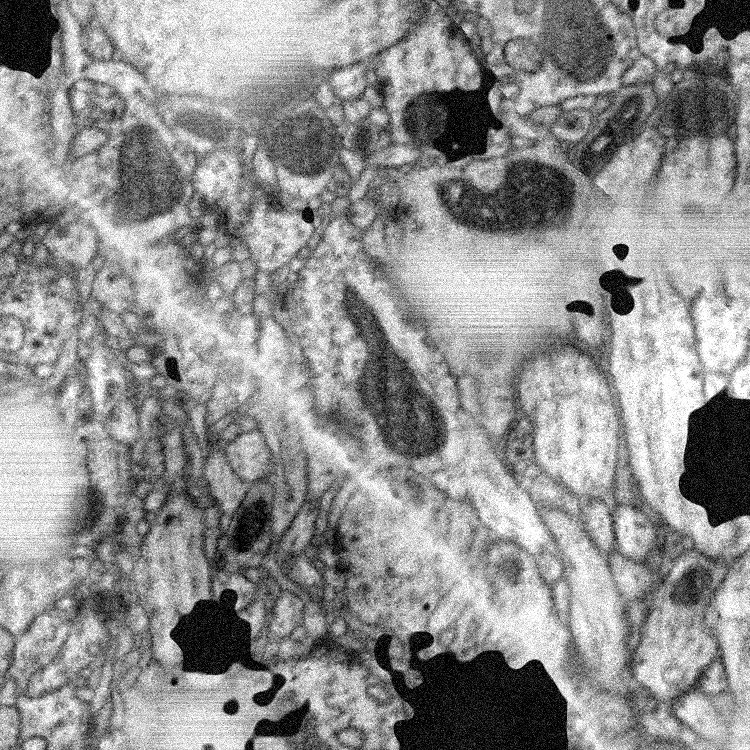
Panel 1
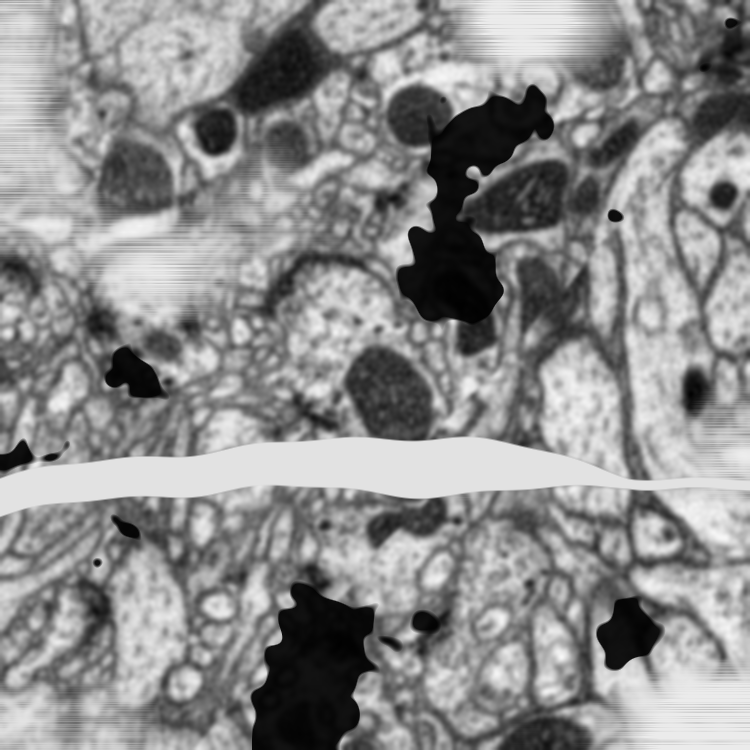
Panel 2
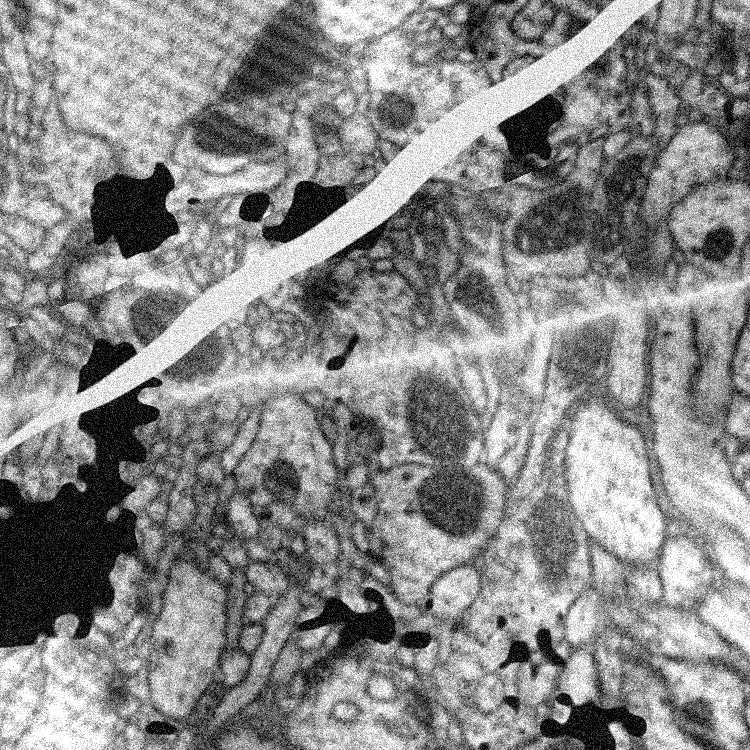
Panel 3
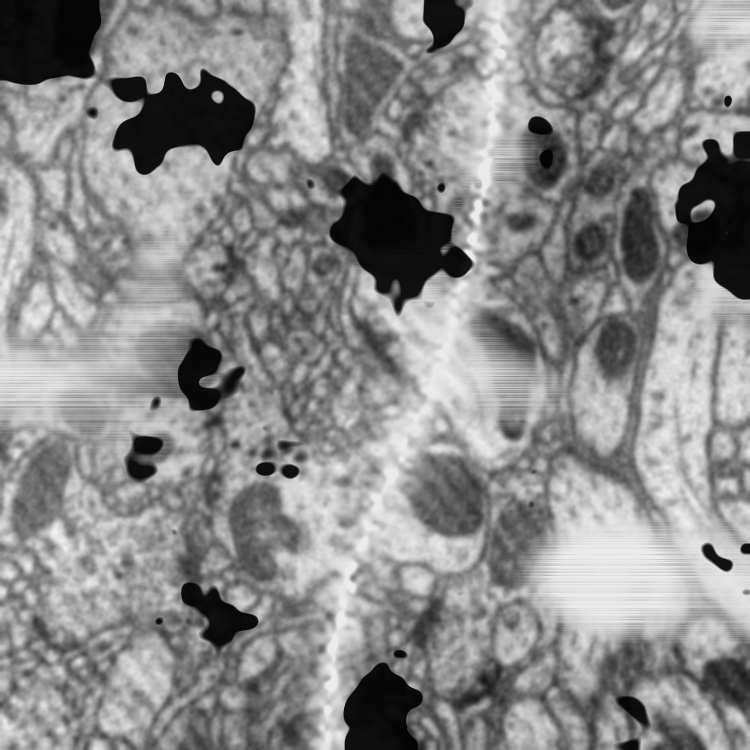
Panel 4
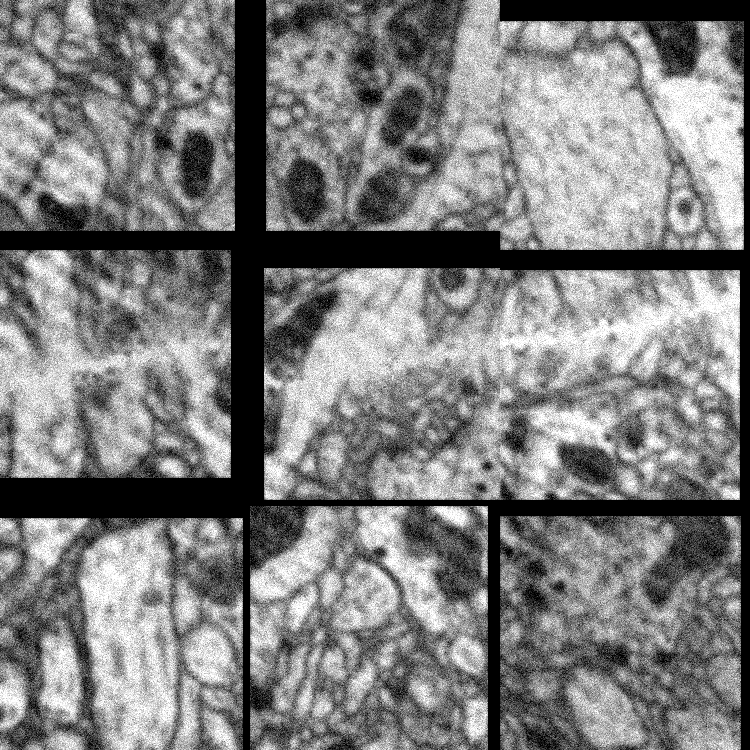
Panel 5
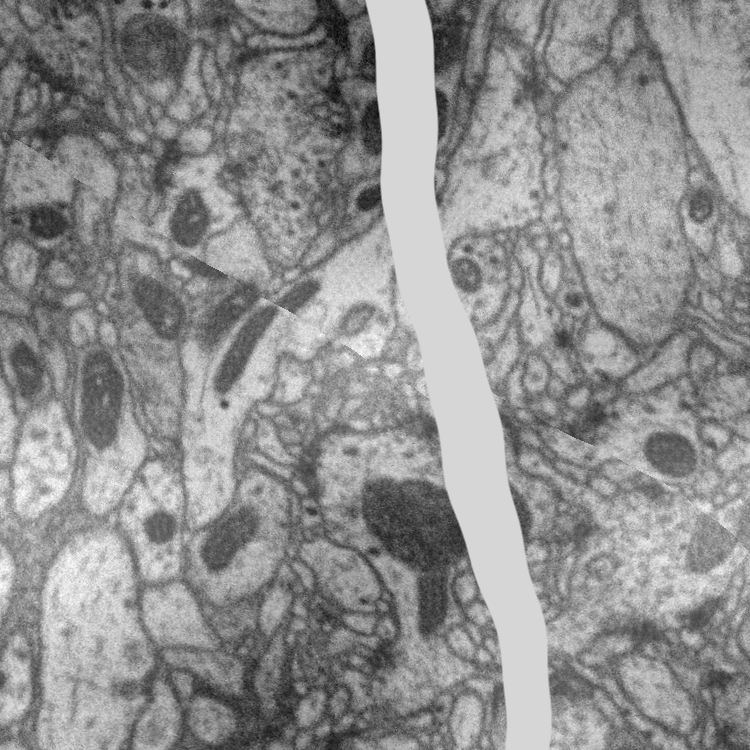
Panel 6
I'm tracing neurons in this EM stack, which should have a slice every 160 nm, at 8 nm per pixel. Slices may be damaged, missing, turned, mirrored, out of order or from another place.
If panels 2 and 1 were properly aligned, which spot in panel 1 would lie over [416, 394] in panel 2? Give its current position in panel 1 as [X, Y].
[431, 410]

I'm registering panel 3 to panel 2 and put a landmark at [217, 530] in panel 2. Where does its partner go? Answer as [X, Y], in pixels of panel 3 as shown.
[254, 494]

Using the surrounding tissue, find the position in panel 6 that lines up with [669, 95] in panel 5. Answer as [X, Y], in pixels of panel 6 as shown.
[691, 87]

